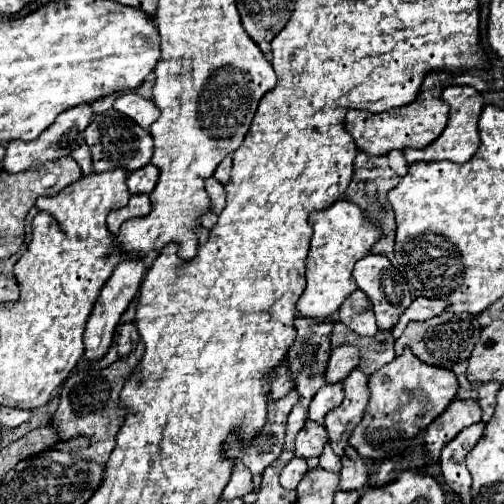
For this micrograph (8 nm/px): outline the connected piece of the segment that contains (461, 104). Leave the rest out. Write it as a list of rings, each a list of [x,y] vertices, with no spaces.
[[[451,85],[443,91],[441,99],[451,107],[449,109],[449,121],[443,133],[427,147],[423,149],[403,149],[403,155],[407,159],[407,165],[417,163],[417,161],[453,161],[453,163],[467,163],[477,147],[479,147],[479,131],[477,131],[477,121],[483,109],[483,97],[475,87],[469,85]]]

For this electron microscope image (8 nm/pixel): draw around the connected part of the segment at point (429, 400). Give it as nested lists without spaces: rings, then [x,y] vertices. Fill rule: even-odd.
[[[405,347],[401,357],[395,357],[391,363],[383,365],[369,377],[369,389],[369,405],[363,419],[353,429],[349,445],[355,447],[361,457],[387,459],[409,447],[413,437],[445,411],[449,401],[453,401],[457,395],[459,383],[453,371],[425,365],[411,353],[409,347]]]

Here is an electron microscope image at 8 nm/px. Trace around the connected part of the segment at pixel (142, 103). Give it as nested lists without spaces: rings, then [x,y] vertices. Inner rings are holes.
[[[131,91],[121,93],[121,95],[115,99],[113,107],[115,107],[119,113],[131,117],[131,119],[133,119],[137,125],[141,125],[143,129],[149,129],[149,125],[151,125],[153,121],[157,121],[157,117],[161,115],[161,111],[153,105],[153,101],[143,99],[143,97],[139,97],[139,95],[131,93]]]

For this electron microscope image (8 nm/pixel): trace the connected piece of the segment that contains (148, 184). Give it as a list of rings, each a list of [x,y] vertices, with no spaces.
[[[145,165],[127,177],[127,187],[131,193],[151,193],[159,179],[159,169],[155,165]]]

